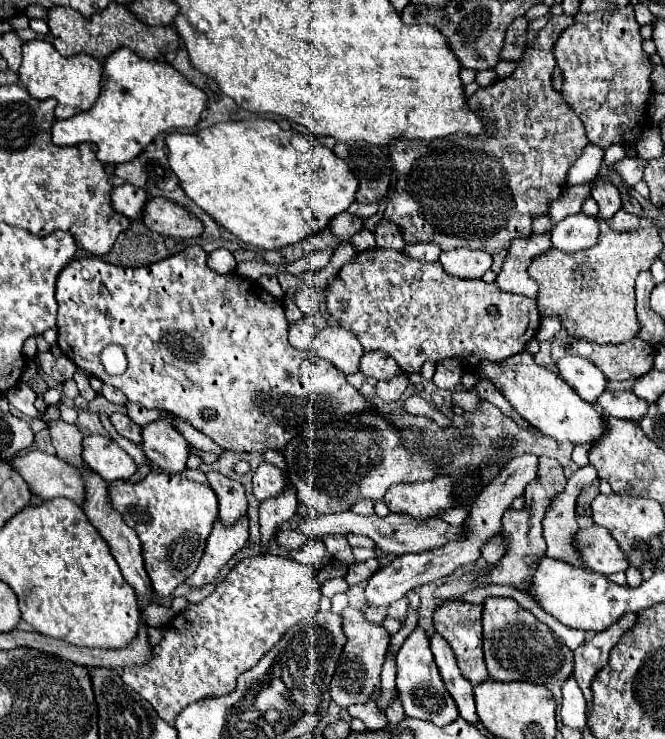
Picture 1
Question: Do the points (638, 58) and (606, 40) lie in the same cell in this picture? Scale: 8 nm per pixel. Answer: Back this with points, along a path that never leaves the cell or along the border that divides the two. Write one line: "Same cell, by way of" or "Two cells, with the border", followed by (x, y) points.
Same cell, by way of (622, 50)

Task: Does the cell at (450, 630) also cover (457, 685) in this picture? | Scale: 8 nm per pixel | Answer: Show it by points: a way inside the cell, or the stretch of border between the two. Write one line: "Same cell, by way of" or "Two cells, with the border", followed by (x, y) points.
Two cells, with the border (436, 631), (449, 643), (457, 664), (461, 669), (461, 674), (474, 687)

